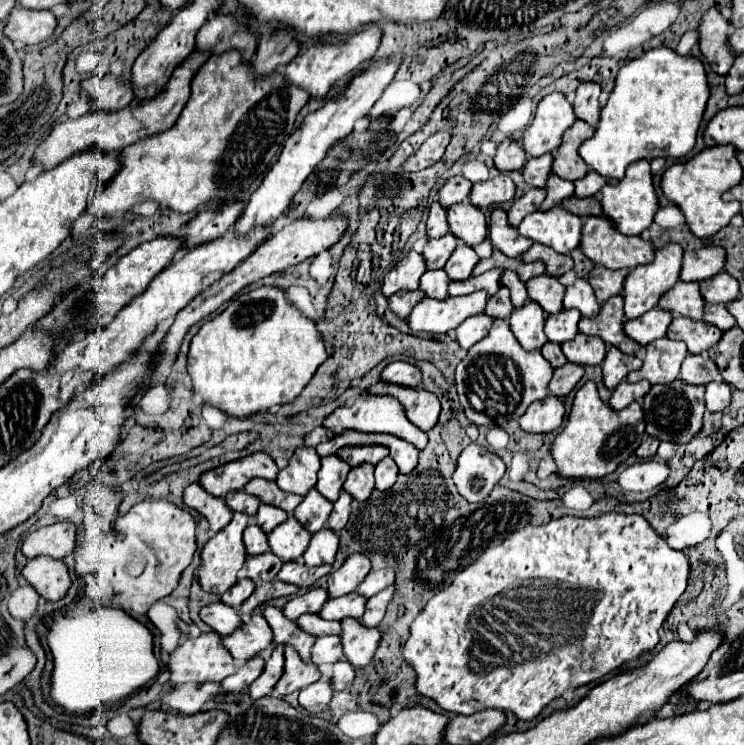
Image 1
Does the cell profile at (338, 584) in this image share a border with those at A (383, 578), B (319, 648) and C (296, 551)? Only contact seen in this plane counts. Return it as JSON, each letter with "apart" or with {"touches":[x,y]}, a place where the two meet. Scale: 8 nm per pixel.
{"A":{"touches":[362,580]},"B":"apart","C":"apart"}

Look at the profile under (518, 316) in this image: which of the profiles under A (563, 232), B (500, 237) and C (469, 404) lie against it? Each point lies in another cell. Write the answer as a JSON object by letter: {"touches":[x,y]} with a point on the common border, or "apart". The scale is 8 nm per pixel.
{"A":"apart","B":"apart","C":{"touches":[518,341]}}

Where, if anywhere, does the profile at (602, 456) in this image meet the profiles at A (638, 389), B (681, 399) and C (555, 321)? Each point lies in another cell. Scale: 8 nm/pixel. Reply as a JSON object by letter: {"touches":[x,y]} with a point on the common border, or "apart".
{"A":{"touches":[623,407]},"B":{"touches":[643,418]},"C":"apart"}

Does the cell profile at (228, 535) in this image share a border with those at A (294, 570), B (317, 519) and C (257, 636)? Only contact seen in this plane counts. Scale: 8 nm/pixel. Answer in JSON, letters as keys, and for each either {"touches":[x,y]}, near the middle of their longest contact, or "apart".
{"A":"apart","B":"apart","C":"apart"}

